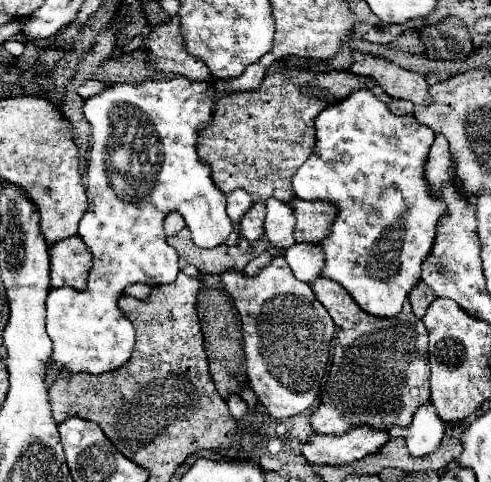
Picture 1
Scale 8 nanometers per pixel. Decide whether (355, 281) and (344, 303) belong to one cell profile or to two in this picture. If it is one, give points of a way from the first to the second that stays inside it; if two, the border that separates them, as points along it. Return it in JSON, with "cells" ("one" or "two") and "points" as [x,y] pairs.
{"cells":"two","points":[[321,275],[341,284],[364,312],[379,319],[394,319],[402,311],[405,299],[408,298]]}

